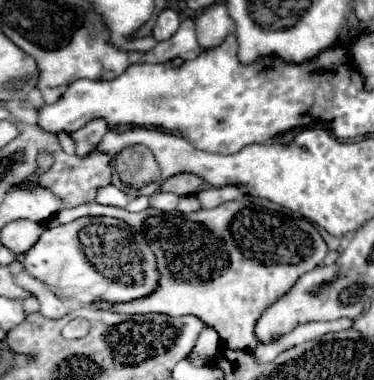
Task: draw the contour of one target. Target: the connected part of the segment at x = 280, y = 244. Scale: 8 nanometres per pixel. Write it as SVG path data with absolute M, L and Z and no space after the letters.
M251 200L225 202L217 208L191 214L159 212L155 208L133 214L125 208L89 202L59 210L49 220L49 226L59 226L81 216L113 216L125 220L143 234L157 258L159 282L151 294L121 304L97 300L93 302L95 308L121 314L193 314L215 328L227 348L257 348L261 340L255 334L255 324L261 314L283 298L301 274L319 266L327 254L325 240L311 222L285 212L257 208Z

